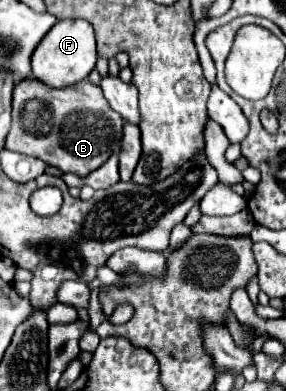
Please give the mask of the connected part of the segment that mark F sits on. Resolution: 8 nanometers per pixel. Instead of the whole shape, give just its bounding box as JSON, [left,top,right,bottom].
[32,19,96,87]

